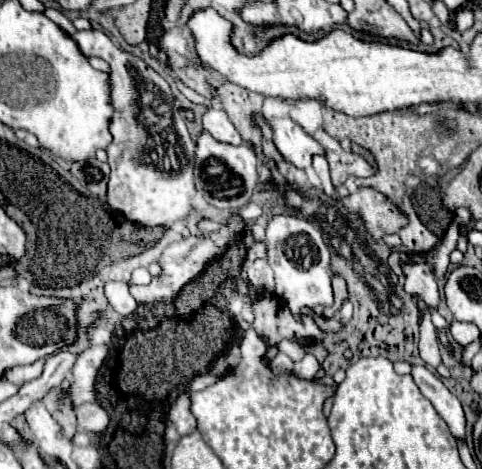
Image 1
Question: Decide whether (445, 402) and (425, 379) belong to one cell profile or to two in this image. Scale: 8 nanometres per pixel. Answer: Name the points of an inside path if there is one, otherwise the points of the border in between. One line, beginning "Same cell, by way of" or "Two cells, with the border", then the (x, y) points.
Same cell, by way of (438, 387)

